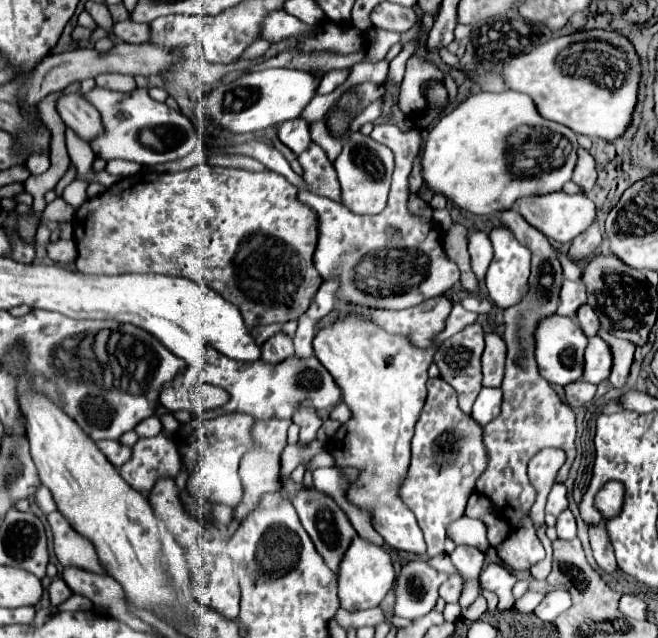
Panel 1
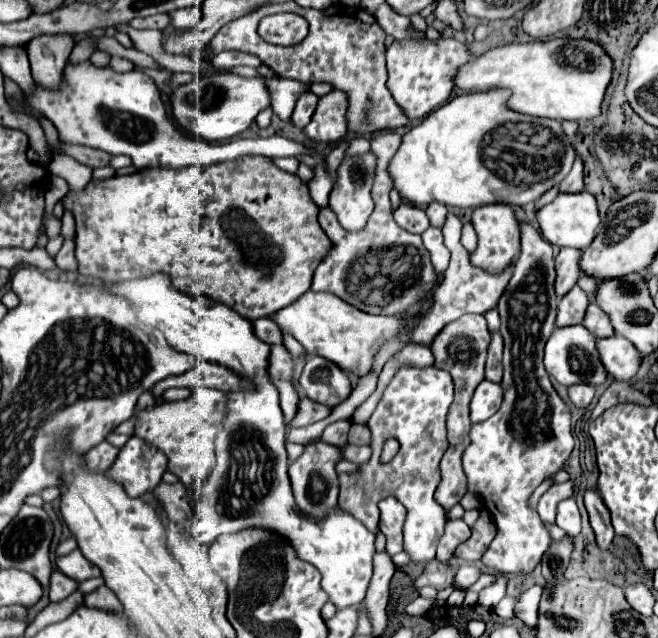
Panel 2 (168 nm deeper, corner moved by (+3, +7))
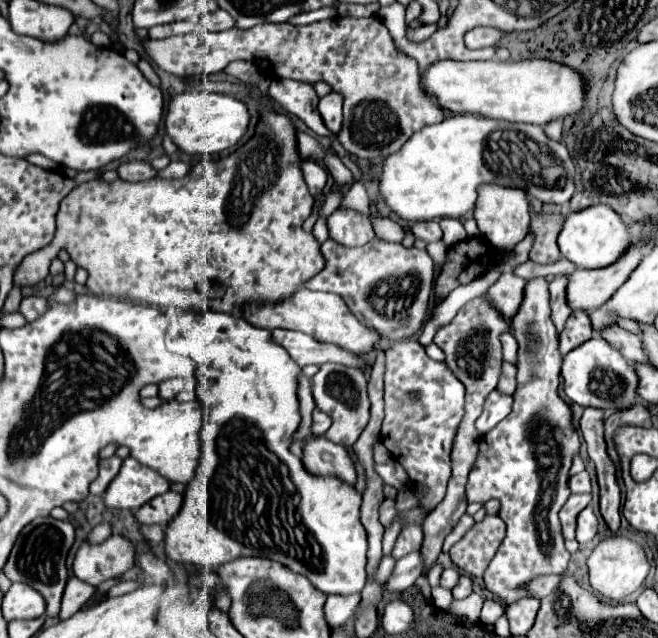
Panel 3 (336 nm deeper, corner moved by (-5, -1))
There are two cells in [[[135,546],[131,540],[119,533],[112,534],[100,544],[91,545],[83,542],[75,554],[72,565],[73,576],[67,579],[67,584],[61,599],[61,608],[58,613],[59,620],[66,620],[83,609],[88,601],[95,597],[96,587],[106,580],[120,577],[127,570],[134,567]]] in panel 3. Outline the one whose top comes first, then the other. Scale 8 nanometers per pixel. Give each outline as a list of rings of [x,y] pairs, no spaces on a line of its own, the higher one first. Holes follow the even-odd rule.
[[[119,533],[110,535],[107,540],[104,540],[104,542],[100,544],[91,545],[84,541],[75,554],[74,565],[72,565],[73,576],[79,578],[82,582],[97,587],[102,584],[102,582],[112,580],[118,576],[120,577],[127,572],[127,570],[133,568],[135,550],[135,546],[132,544],[131,540]]]
[[[74,576],[67,579],[67,584],[61,599],[61,608],[58,613],[59,620],[66,620],[83,609],[88,601],[95,597],[96,587],[82,582]]]

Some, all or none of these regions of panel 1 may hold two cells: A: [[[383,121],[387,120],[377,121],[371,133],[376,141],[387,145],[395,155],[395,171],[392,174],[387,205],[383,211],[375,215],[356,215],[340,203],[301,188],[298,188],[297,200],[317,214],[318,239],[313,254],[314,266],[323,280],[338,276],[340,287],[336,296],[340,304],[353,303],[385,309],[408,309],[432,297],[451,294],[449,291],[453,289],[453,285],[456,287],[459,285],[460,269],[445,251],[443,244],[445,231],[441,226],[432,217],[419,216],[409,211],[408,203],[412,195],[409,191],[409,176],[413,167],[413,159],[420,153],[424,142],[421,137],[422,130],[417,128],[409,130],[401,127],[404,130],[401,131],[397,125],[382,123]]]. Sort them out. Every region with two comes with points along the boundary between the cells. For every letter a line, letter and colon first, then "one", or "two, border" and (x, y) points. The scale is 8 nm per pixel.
A: one

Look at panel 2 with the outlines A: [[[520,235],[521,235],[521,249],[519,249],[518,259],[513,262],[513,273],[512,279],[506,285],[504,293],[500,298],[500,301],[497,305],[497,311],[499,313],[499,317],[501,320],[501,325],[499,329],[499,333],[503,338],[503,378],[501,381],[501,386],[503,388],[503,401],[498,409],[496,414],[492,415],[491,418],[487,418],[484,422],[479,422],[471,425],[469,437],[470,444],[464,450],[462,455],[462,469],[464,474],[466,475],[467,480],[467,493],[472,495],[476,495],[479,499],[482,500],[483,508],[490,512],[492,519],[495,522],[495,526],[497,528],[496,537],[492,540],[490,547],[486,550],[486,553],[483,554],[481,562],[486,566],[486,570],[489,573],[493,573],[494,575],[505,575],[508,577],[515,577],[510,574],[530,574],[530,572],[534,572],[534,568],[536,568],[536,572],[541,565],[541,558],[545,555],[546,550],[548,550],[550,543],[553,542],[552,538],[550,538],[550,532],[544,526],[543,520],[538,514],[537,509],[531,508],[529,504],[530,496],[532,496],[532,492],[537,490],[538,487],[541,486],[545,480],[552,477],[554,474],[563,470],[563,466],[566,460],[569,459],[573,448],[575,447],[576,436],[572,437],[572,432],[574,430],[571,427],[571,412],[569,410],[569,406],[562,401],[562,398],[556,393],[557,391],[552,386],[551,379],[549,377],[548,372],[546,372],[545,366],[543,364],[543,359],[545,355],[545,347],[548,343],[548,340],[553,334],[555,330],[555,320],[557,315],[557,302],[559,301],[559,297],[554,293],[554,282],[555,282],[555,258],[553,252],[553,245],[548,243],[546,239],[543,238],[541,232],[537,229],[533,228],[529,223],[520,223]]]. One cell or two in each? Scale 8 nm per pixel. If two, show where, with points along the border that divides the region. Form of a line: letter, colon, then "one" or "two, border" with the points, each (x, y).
A: one

